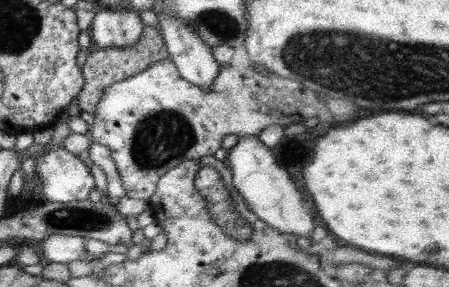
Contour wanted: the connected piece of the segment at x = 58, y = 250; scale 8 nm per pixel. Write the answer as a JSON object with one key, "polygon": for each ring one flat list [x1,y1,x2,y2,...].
{"polygon":[[52,233,35,244,43,262,68,264,75,259,82,259,87,239,76,235]]}

